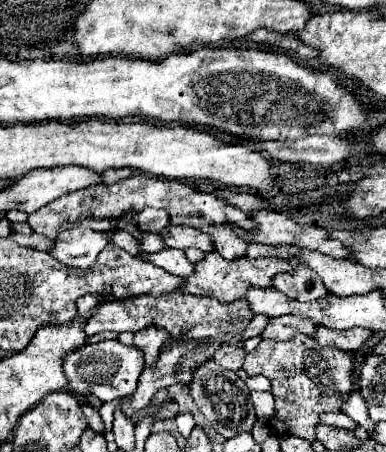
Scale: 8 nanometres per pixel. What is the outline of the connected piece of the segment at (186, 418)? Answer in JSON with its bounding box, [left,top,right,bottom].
[175,412,195,436]

